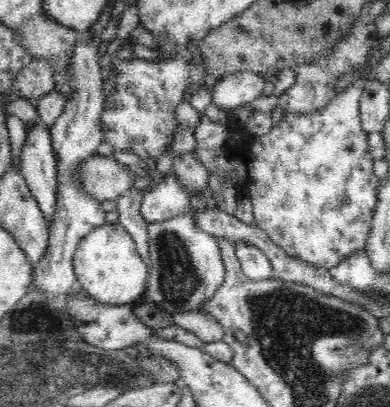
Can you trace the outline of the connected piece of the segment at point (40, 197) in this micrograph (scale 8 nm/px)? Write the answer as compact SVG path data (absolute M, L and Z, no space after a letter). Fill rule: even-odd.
M38 120L31 126L27 127L27 139L23 144L20 156L21 172L27 185L34 195L38 206L43 212L44 218L51 225L53 214L57 205L57 188L58 188L58 168L56 165L56 155L54 155L54 147L52 147L51 128Z

